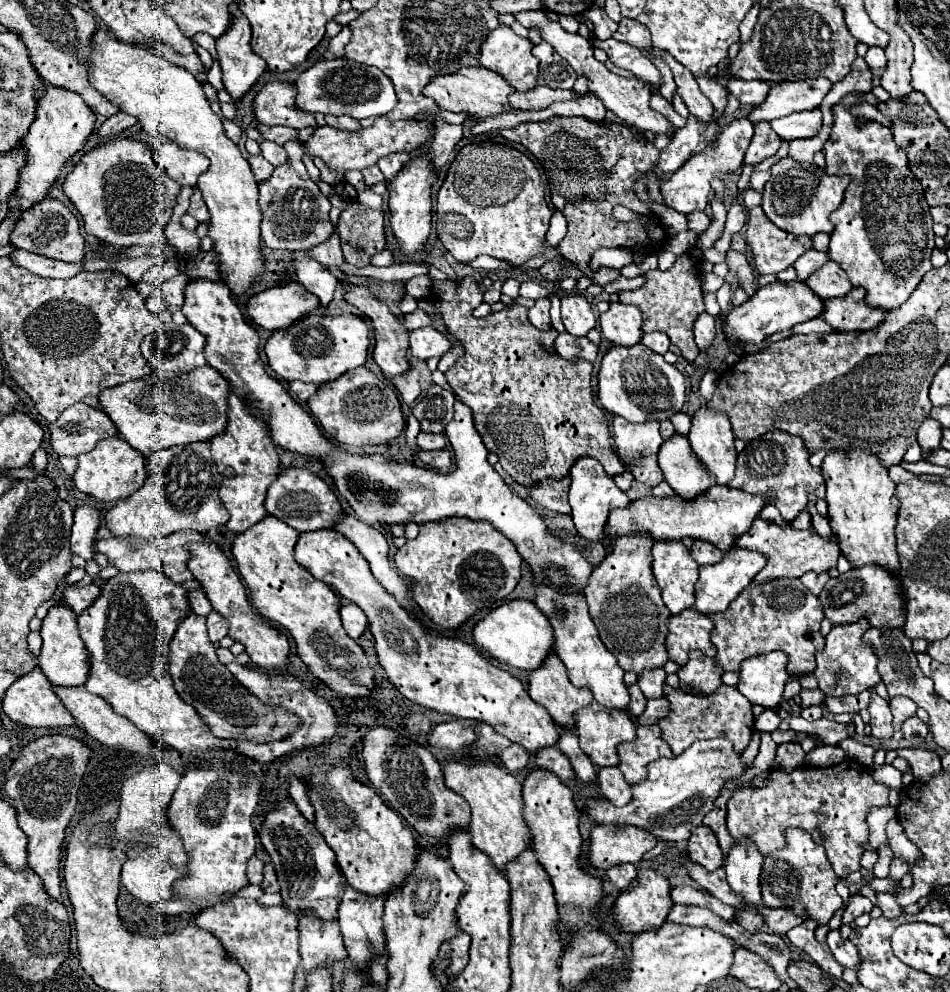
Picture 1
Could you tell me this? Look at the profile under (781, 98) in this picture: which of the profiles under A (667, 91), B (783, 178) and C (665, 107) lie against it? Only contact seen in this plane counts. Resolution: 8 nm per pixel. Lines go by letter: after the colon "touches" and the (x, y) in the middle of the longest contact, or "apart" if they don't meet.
A: apart
B: apart
C: apart

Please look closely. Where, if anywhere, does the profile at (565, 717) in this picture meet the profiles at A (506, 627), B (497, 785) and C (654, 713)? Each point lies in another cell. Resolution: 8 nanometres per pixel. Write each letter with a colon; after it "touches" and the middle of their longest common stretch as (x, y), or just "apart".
A: touches (542, 661)
B: apart
C: apart

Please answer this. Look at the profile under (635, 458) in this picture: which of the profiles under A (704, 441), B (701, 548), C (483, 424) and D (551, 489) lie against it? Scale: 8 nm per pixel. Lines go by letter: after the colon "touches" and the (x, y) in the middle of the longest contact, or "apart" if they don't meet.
A: apart
B: apart
C: touches (615, 451)
D: apart

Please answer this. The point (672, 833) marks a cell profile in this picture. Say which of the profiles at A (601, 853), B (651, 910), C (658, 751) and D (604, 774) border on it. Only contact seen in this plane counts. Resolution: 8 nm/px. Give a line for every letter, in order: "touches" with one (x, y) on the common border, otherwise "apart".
A: touches (628, 825)
B: apart
C: touches (647, 766)
D: touches (618, 805)

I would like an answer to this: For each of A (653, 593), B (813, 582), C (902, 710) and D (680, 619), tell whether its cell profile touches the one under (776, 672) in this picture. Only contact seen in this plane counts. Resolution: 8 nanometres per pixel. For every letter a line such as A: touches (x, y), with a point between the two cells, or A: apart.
A: apart
B: apart
C: apart
D: apart

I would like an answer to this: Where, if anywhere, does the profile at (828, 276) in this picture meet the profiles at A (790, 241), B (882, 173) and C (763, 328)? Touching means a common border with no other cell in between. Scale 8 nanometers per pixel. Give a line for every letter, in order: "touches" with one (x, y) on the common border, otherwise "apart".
A: apart
B: touches (843, 271)
C: touches (812, 291)

